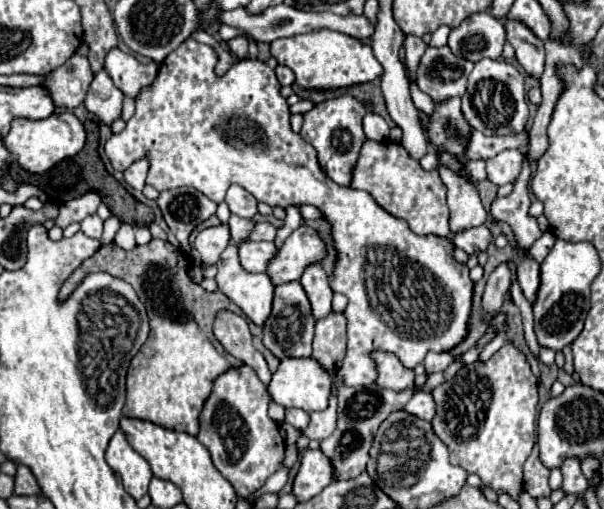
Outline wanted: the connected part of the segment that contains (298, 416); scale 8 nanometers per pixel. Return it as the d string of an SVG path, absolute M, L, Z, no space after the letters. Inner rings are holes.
M286 409L286 423L290 423L292 427L296 427L298 431L304 431L310 423L310 415L302 409Z

